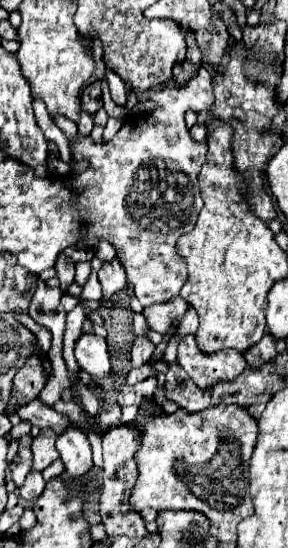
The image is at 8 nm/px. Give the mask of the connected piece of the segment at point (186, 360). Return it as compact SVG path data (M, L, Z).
M186 335L178 343L178 363L186 369L200 389L206 389L220 381L234 381L238 373L246 369L246 361L236 351L220 351L214 355L204 355L196 349L192 335Z

